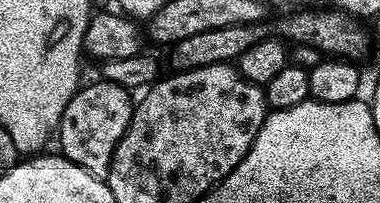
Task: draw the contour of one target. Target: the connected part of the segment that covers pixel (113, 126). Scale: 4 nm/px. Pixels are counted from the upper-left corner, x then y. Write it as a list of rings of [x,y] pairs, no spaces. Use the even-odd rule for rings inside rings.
[[[102,78],[95,80],[94,84],[78,87],[71,102],[67,102],[67,110],[63,110],[63,118],[57,124],[55,140],[61,143],[60,155],[75,162],[75,166],[83,166],[92,176],[105,178],[109,175],[115,146],[129,128],[135,100],[129,97],[130,89]]]

